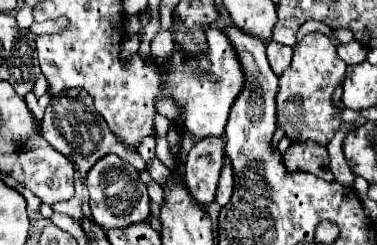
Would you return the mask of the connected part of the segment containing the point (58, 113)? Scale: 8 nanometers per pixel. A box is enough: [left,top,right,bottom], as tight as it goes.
[41,89,147,225]

